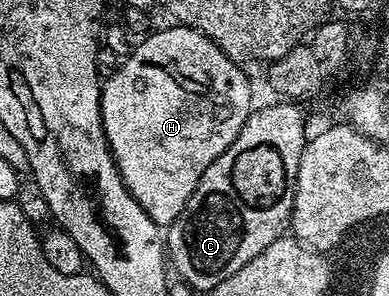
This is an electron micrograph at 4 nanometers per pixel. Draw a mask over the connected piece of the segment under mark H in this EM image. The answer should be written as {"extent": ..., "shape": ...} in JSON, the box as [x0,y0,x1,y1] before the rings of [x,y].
{"extent":[99,24,251,228],"shape":[[[171,24],[168,30],[147,34],[139,47],[106,75],[99,91],[100,116],[108,148],[115,158],[119,176],[133,199],[159,228],[166,228],[181,216],[189,196],[197,188],[205,168],[237,140],[237,132],[250,116],[251,78],[213,40],[191,26]]]}

